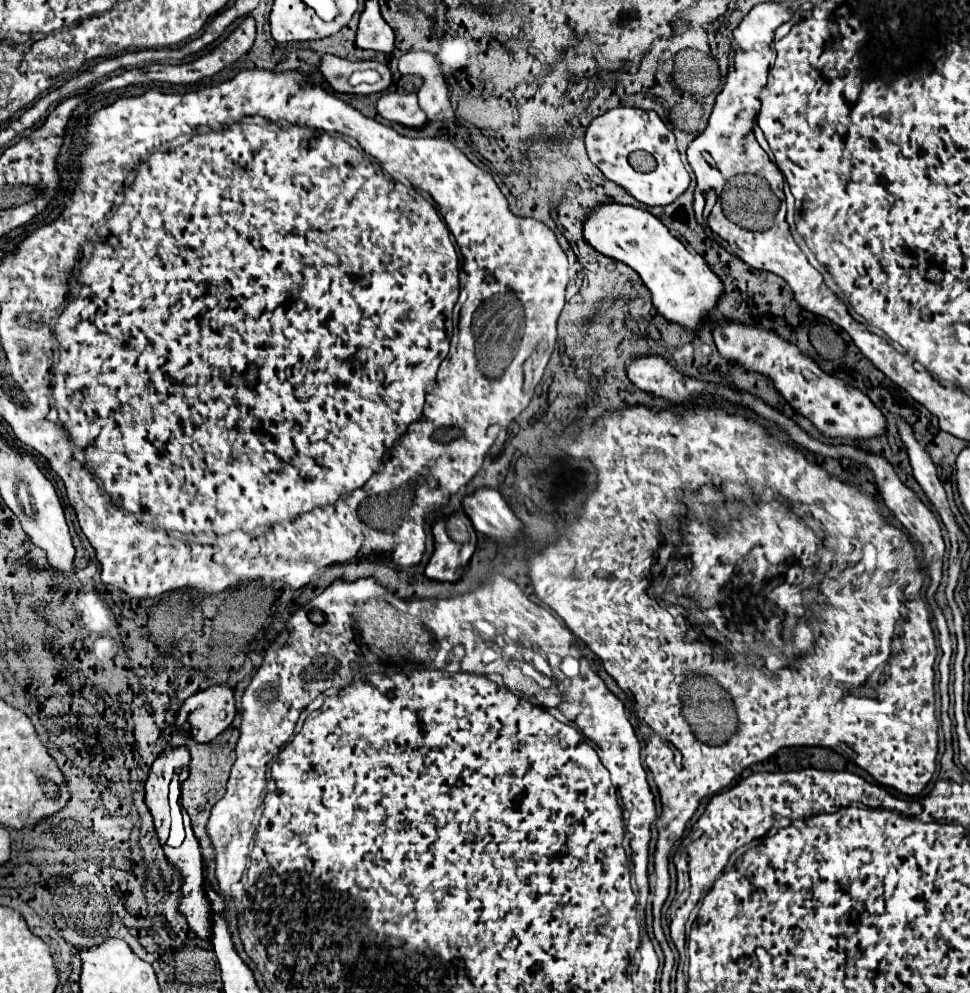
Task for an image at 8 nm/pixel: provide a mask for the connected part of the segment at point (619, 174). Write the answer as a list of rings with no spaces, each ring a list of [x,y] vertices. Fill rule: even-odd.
[[[617,107],[611,109],[599,117],[595,117],[587,129],[585,137],[589,159],[601,169],[601,173],[623,187],[631,197],[635,197],[639,203],[653,207],[653,205],[669,205],[675,201],[687,187],[689,187],[689,173],[681,163],[675,135],[673,131],[659,119],[655,111],[643,111],[635,107]],[[633,149],[649,151],[657,159],[657,167],[651,173],[639,173],[633,171],[633,167],[627,163],[627,155]]]

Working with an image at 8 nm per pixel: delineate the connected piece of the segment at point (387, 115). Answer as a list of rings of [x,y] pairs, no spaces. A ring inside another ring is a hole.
[[[396,92],[381,93],[381,97],[375,103],[377,113],[387,121],[397,121],[407,127],[421,127],[425,125],[427,117],[425,111],[419,107],[417,95],[399,95]]]

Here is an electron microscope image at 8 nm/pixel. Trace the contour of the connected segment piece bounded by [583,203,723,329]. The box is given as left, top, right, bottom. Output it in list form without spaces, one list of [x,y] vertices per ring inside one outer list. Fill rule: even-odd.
[[[601,203],[587,213],[583,221],[583,237],[601,255],[635,269],[645,287],[651,291],[657,311],[685,329],[699,329],[705,313],[713,309],[715,301],[719,301],[719,295],[723,293],[719,277],[707,267],[707,263],[699,255],[689,253],[685,245],[675,239],[669,229],[647,209]]]

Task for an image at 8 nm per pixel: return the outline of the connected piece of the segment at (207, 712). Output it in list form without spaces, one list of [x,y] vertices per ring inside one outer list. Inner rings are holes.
[[[213,685],[189,697],[179,713],[175,725],[191,729],[197,743],[207,743],[225,731],[237,715],[235,697],[229,685]]]

